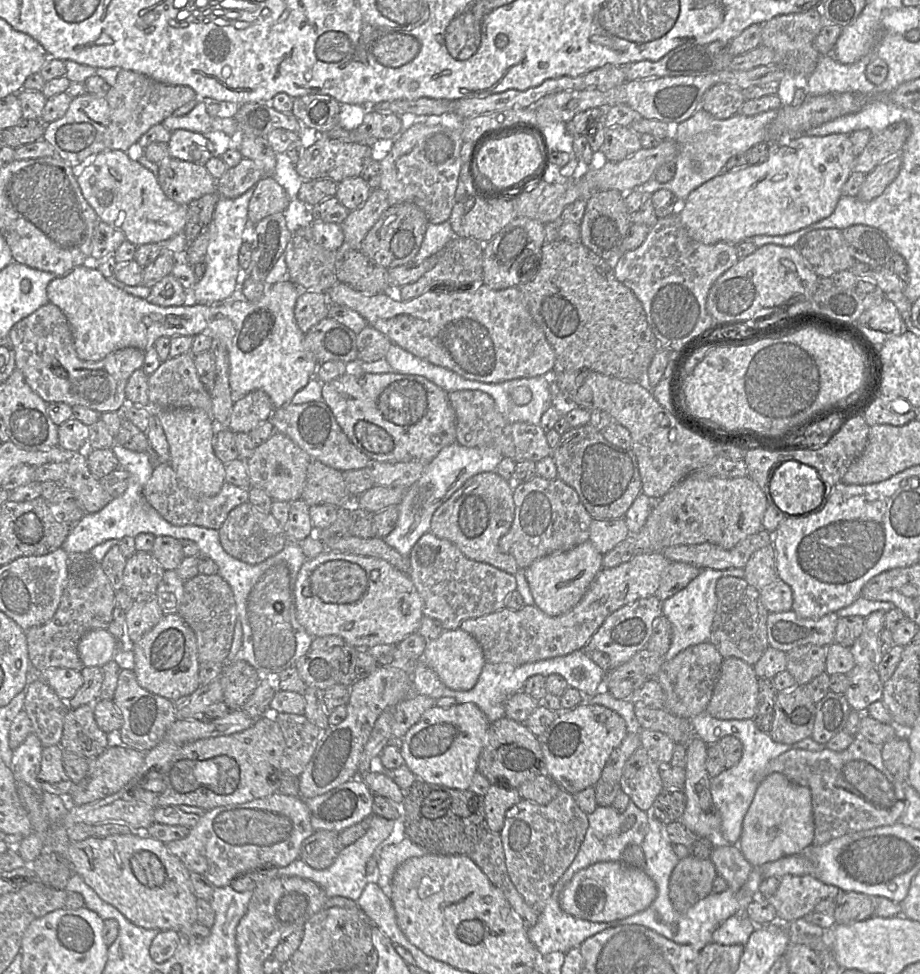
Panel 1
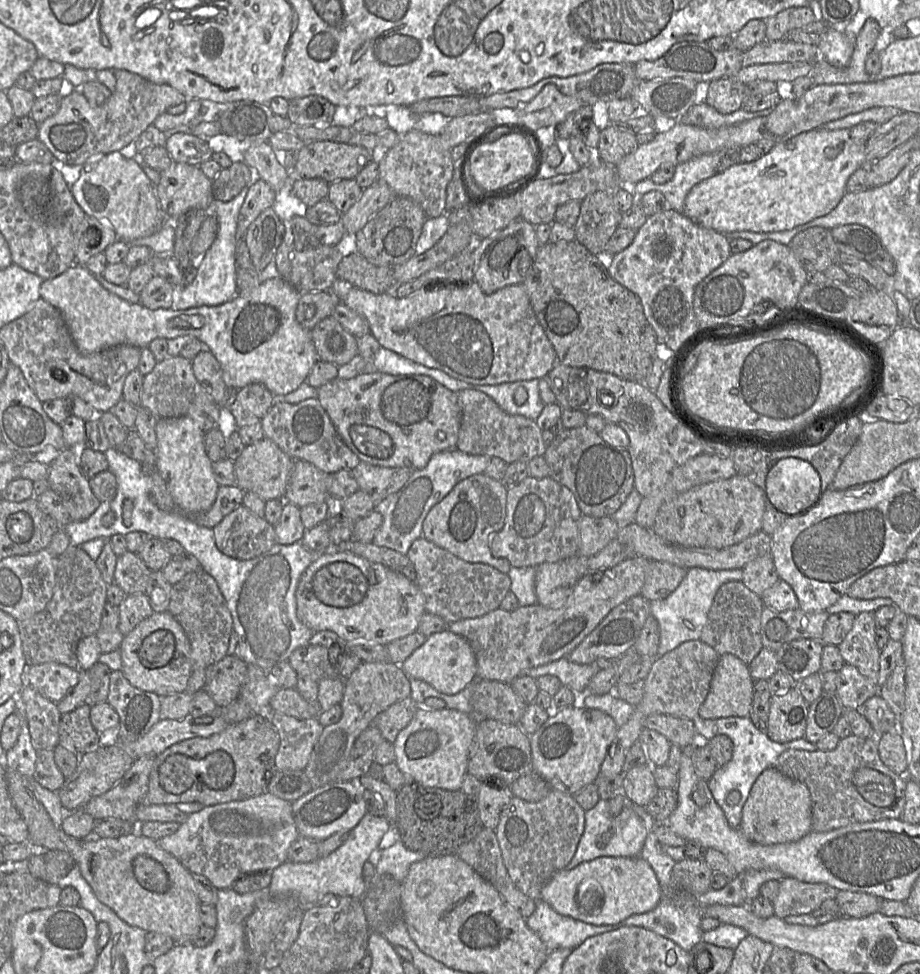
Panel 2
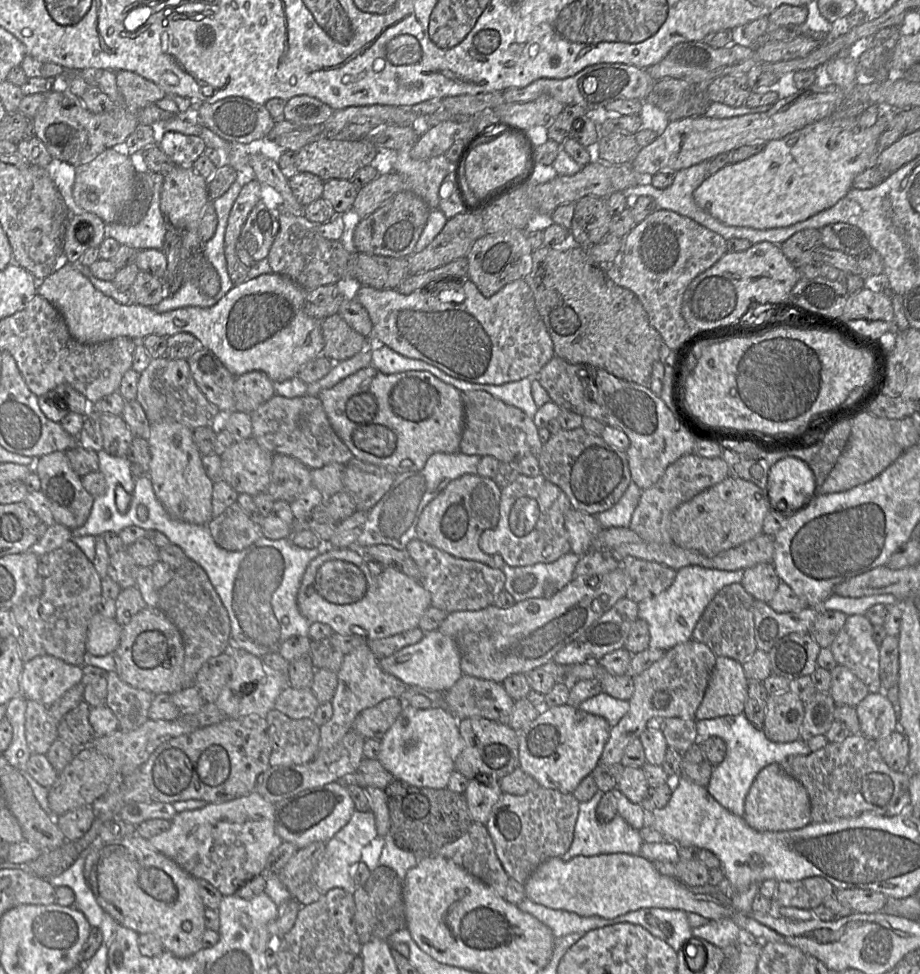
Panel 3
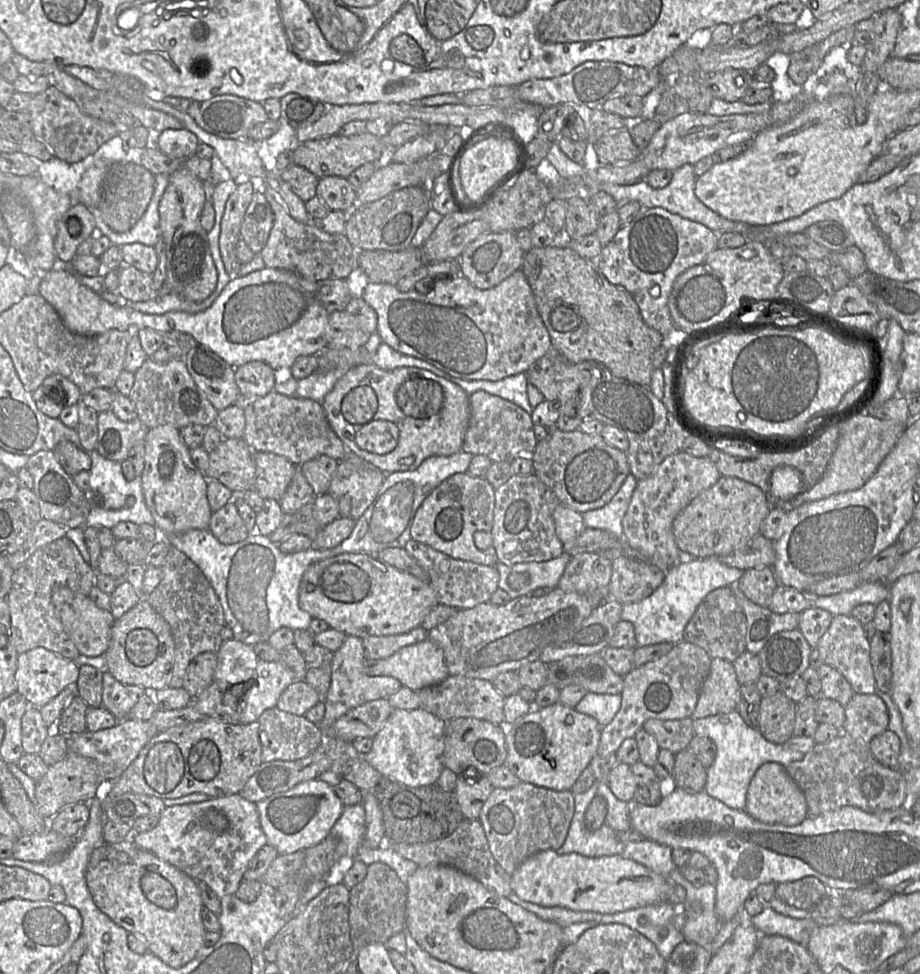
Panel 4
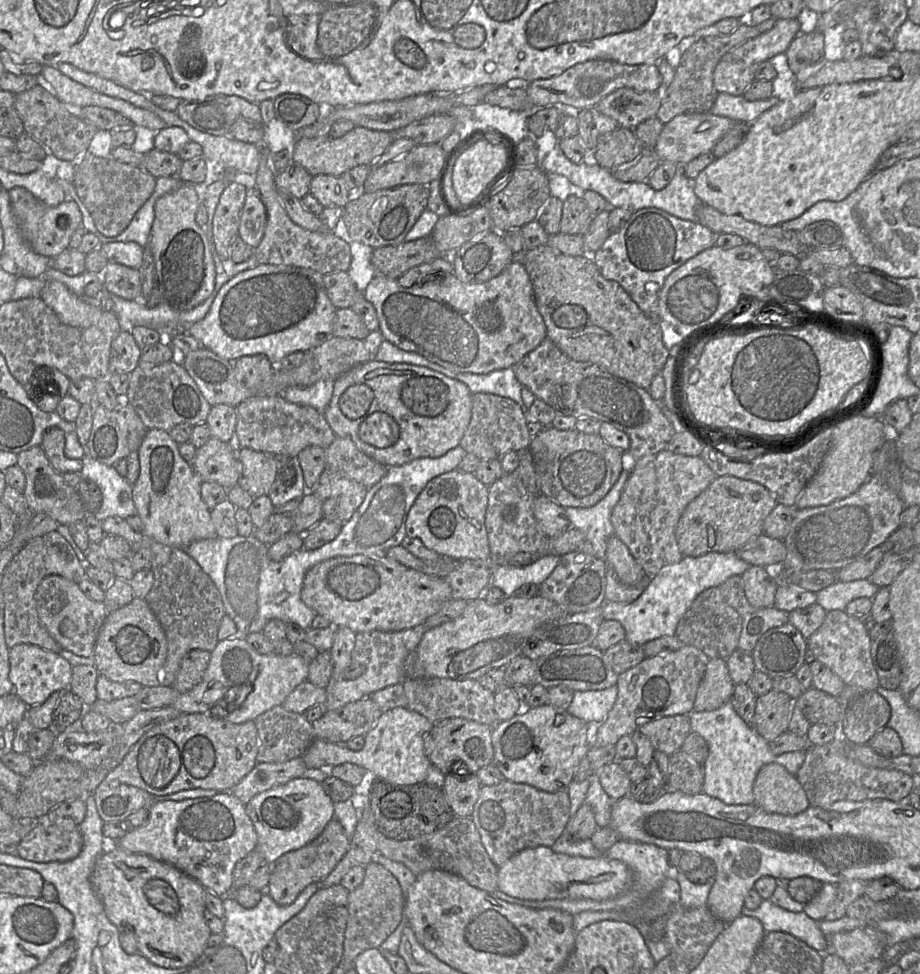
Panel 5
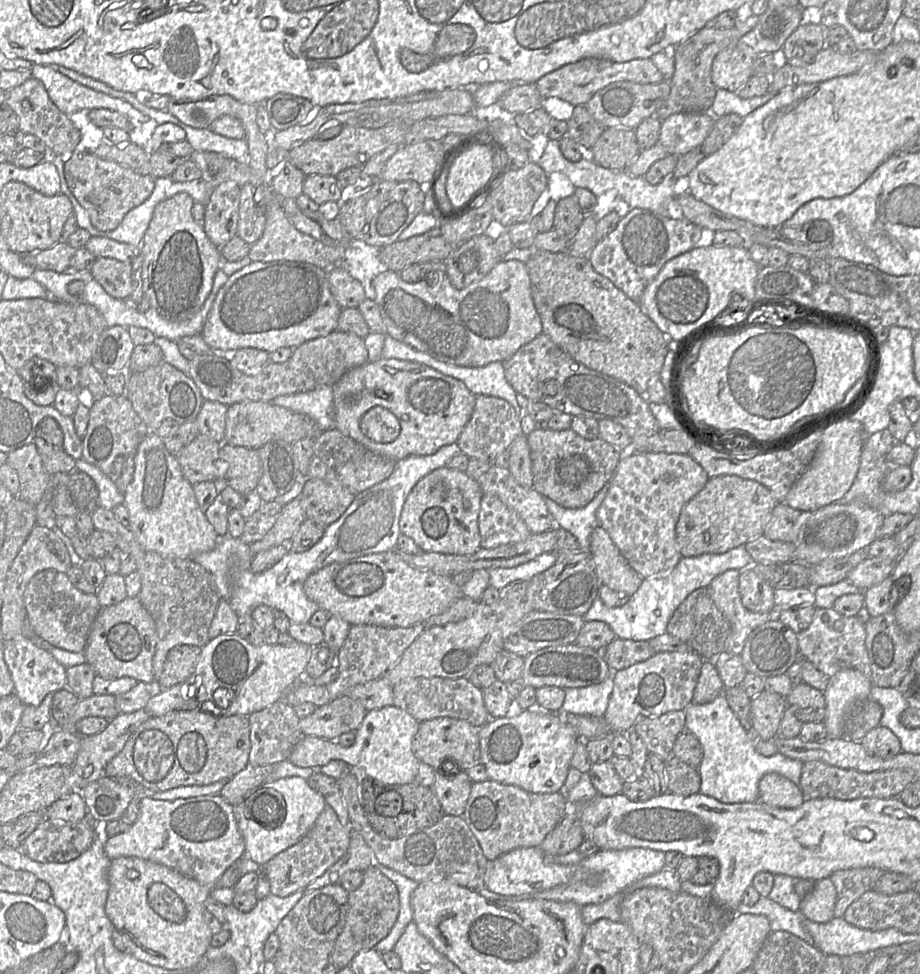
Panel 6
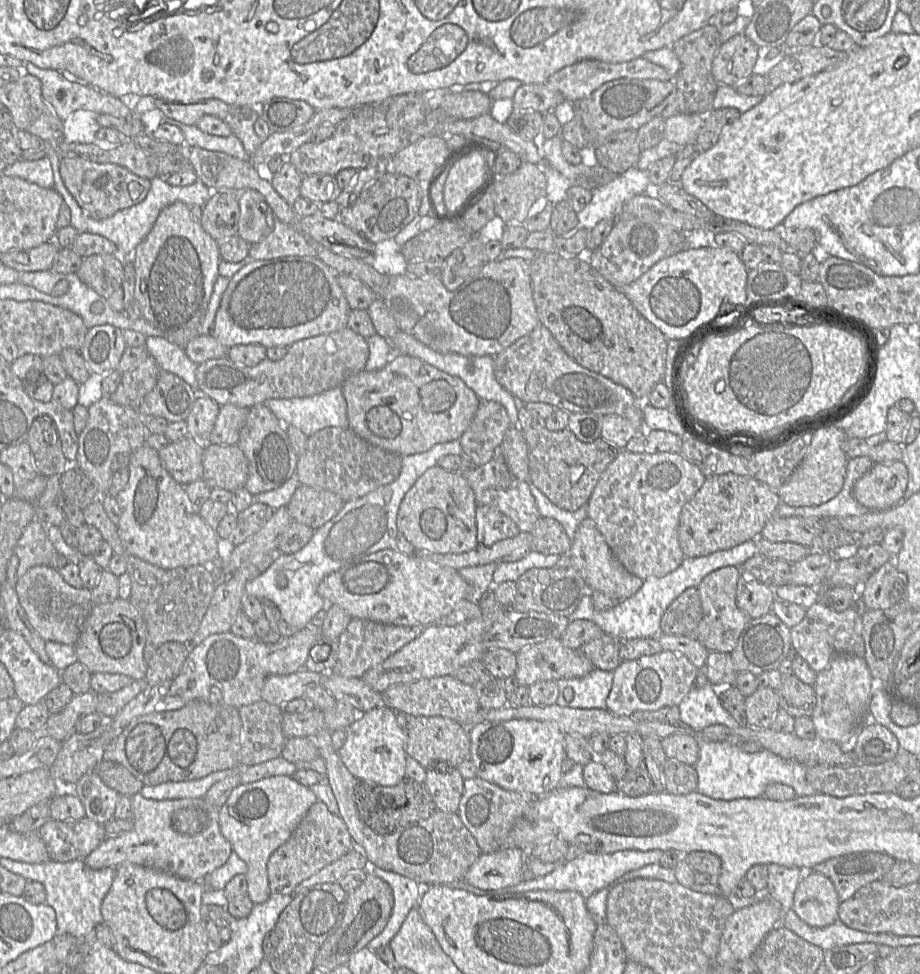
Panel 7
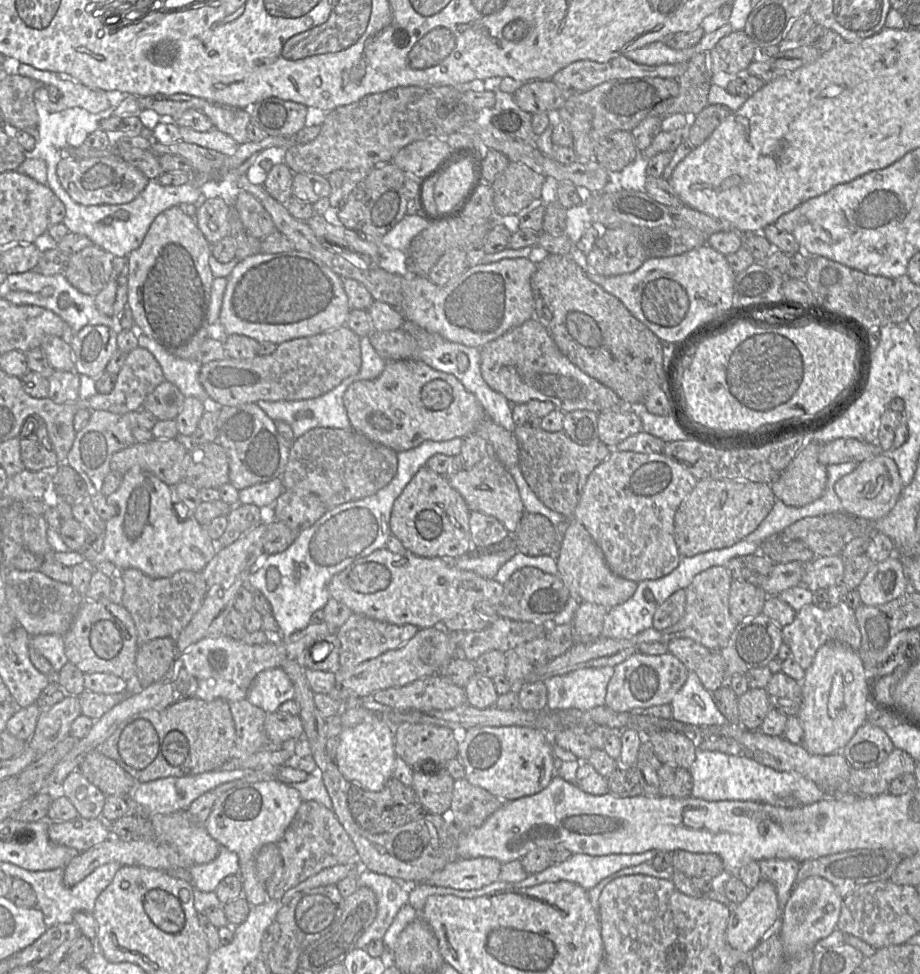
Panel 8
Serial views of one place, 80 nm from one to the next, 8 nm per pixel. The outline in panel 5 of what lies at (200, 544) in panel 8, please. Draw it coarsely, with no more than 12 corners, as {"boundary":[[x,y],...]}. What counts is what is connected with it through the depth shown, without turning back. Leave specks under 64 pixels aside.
{"boundary":[[162,429],[137,449],[143,533],[185,548],[217,537],[202,480]]}

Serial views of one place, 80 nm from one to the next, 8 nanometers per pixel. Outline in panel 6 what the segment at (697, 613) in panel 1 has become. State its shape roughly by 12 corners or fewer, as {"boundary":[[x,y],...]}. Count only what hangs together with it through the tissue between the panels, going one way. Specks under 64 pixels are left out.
{"boundary":[[745,545],[682,557],[622,606],[597,597],[582,615],[616,638],[667,633],[679,605],[723,572],[751,567]]}

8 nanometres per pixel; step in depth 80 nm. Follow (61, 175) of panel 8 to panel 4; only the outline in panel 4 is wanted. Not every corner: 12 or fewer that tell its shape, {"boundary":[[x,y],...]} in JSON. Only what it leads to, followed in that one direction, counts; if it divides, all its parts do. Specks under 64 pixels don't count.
{"boundary":[[138,161],[108,165],[98,209],[114,232],[144,215],[155,175]]}

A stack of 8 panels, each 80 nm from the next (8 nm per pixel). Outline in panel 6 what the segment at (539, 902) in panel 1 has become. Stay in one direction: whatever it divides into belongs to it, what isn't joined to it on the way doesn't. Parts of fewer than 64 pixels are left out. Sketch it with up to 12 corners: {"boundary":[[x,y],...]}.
{"boundary":[[473,782],[462,815],[485,857],[538,847],[567,794]]}

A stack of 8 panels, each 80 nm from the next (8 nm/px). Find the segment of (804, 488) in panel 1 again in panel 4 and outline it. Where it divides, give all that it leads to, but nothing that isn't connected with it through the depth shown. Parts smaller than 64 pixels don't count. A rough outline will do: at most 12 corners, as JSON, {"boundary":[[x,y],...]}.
{"boundary":[[792,466],[771,474],[772,507],[803,491],[803,479]]}

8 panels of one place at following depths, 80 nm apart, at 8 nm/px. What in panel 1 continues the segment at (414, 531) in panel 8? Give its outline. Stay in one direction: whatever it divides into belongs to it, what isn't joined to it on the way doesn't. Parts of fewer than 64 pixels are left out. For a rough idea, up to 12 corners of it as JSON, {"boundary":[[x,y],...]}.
{"boundary":[[469,478],[434,512],[430,532],[467,558],[515,575],[499,549],[513,484]]}

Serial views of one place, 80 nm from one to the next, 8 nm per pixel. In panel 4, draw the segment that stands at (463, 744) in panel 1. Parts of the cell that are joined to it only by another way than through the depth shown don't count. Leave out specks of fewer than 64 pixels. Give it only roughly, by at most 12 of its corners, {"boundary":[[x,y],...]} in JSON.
{"boundary":[[394,709],[359,754],[382,776],[434,785],[446,721]]}

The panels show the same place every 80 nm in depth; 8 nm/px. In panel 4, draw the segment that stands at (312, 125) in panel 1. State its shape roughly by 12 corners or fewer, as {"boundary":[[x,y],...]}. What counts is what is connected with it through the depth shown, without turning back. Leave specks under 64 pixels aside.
{"boundary":[[290,93],[280,99],[281,117],[298,129],[317,122],[328,106]]}

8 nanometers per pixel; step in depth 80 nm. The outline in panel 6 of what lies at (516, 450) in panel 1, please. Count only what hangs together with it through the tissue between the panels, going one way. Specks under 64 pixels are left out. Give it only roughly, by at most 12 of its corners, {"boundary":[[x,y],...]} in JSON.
{"boundary":[[475,395],[457,440],[471,459],[494,463],[522,435],[506,400]]}

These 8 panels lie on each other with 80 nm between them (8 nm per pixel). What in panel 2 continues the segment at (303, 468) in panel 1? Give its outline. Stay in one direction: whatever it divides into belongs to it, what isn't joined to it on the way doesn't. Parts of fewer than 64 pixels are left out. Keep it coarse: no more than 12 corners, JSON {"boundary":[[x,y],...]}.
{"boundary":[[273,441],[246,445],[236,485],[263,500],[284,499],[295,460]]}

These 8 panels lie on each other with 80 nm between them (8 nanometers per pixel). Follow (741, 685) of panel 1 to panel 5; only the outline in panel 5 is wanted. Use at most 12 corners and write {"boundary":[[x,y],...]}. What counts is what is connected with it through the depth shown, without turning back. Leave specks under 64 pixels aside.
{"boundary":[[710,659],[693,710],[730,702],[734,686],[726,660]]}

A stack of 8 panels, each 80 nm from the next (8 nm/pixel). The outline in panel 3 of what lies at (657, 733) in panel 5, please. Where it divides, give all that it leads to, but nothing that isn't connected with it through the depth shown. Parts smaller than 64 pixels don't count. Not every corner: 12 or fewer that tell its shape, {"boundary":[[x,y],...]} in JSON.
{"boundary":[[653,717],[670,748],[683,753],[699,741],[696,719]]}

